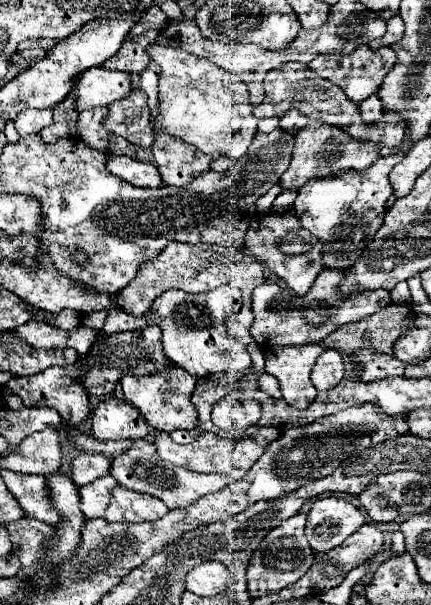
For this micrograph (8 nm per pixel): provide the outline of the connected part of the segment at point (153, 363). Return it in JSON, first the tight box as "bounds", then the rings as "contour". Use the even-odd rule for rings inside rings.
{"bounds":[82,325,168,397],"contour":[[[148,325],[146,329],[114,333],[114,335],[102,333],[102,337],[92,345],[92,349],[88,353],[90,371],[82,379],[86,391],[92,397],[110,395],[114,391],[116,383],[126,373],[130,373],[130,375],[150,375],[150,373],[156,373],[156,371],[164,369],[168,365],[168,359],[166,359],[164,351],[162,351],[160,337],[162,337],[162,329],[158,325]]]}

